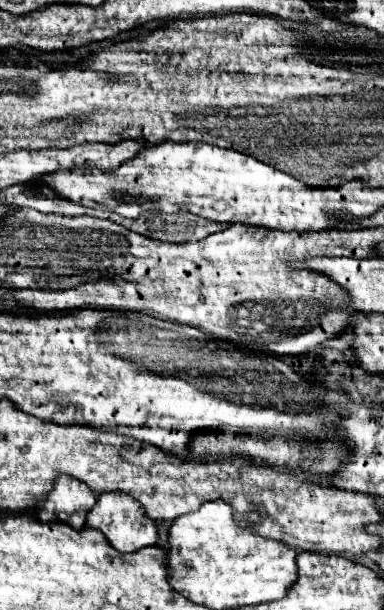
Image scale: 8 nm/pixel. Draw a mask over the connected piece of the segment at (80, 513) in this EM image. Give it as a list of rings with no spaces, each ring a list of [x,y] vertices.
[[[58,477],[52,493],[48,493],[44,505],[36,513],[38,521],[52,523],[60,521],[80,531],[86,521],[86,513],[92,509],[96,497],[82,481],[72,477]]]

